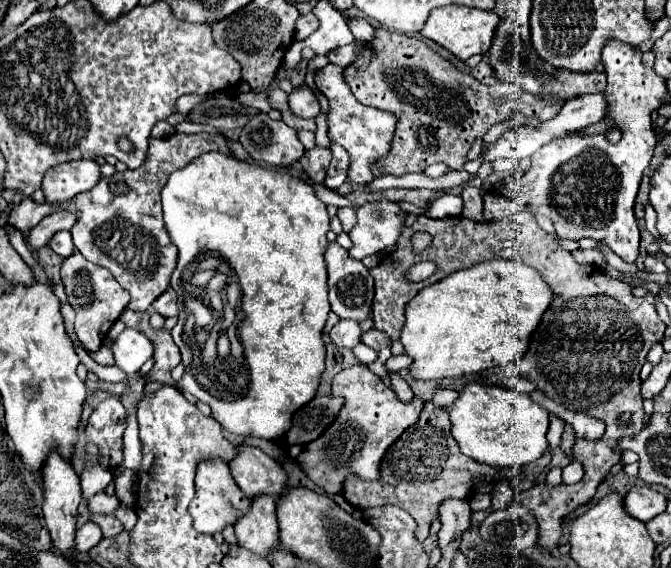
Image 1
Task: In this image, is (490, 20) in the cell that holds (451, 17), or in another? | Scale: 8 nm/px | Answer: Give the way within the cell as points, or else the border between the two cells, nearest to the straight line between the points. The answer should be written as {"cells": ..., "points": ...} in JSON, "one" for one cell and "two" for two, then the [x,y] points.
{"cells":"one","points":[[471,21]]}

